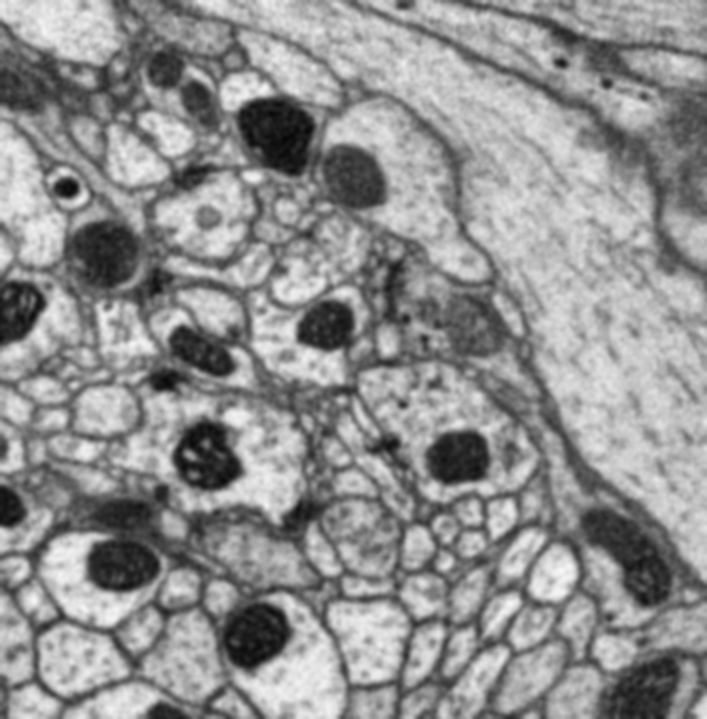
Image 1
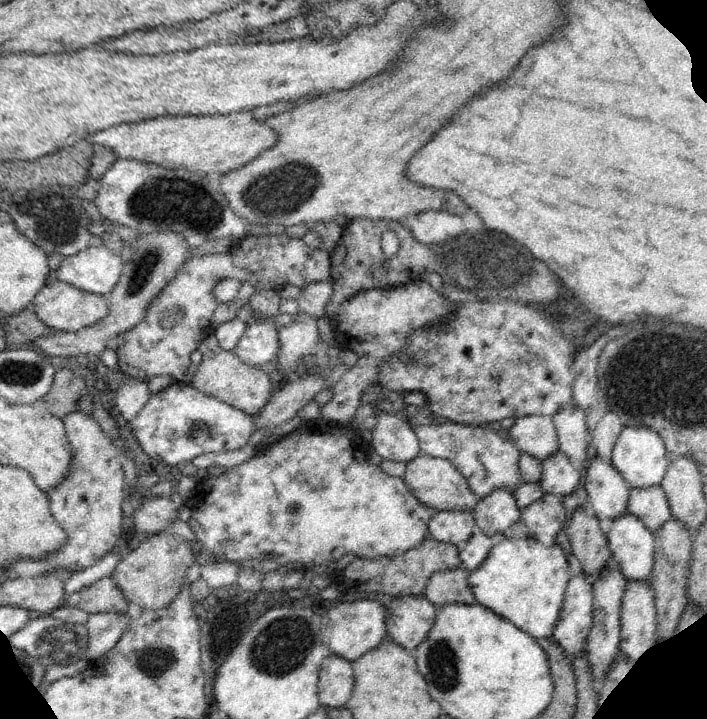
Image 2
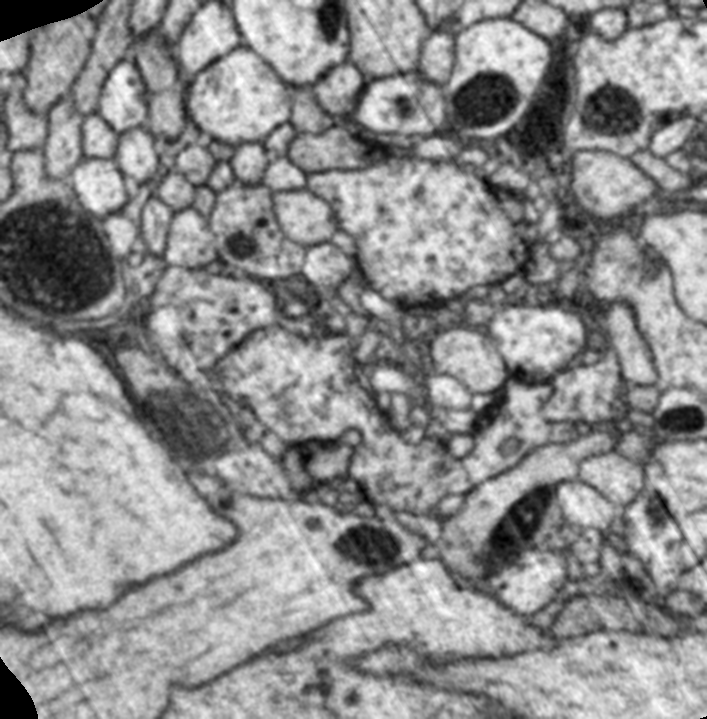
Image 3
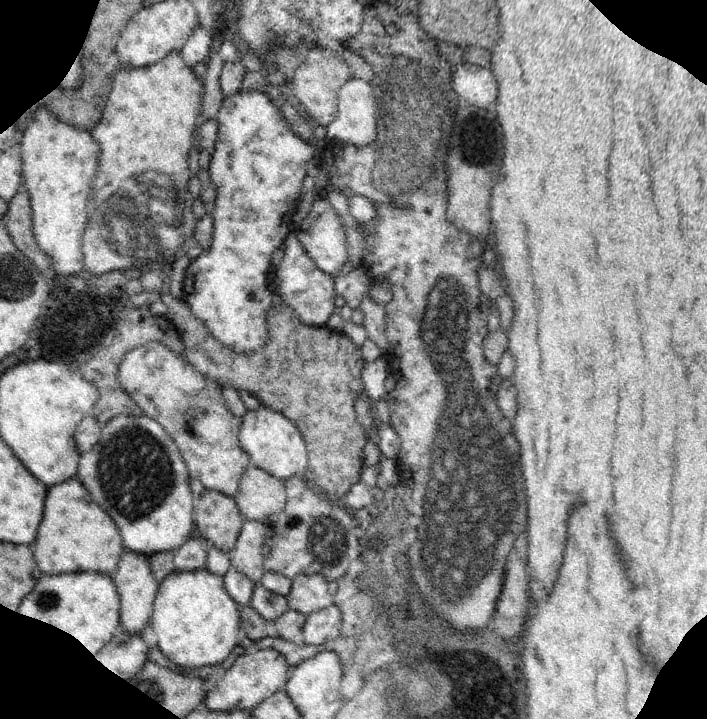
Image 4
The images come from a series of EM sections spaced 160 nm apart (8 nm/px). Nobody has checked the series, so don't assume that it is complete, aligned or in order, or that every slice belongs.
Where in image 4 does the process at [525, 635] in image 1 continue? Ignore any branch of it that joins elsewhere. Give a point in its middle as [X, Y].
[277, 718]

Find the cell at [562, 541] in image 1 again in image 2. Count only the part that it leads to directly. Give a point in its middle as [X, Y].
[640, 455]

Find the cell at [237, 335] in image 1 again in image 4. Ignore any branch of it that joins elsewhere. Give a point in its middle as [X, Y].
[309, 292]

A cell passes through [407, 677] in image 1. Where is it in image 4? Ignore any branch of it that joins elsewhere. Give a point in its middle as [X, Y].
[124, 656]

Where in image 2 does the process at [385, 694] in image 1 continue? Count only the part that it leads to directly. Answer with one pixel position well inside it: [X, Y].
[563, 705]

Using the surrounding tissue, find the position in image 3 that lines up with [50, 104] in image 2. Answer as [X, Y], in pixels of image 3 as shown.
[594, 675]

